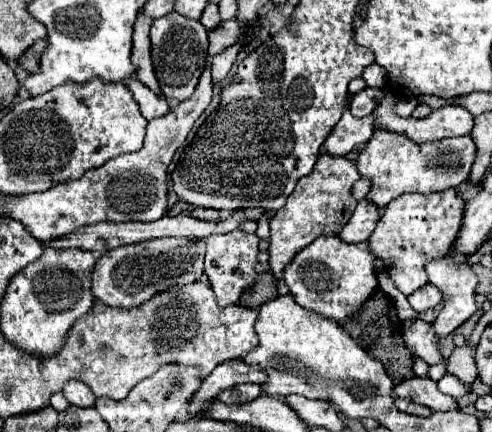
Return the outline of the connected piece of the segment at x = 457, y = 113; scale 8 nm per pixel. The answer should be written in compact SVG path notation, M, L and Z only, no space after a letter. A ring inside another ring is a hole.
M386 92L382 104L374 110L378 114L376 128L390 128L396 132L406 132L414 142L432 142L450 136L470 134L470 126L474 124L472 114L462 106L442 106L434 110L426 118L400 118L392 114L392 94Z

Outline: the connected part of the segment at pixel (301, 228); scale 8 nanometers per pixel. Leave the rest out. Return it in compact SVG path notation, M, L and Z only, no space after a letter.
M320 154L314 170L310 176L302 176L296 182L294 192L288 196L288 202L270 218L270 268L276 280L282 278L284 266L294 258L294 254L308 246L320 234L336 236L342 226L350 220L354 206L358 204L350 192L352 184L360 178L356 170L356 162L330 158L328 154Z

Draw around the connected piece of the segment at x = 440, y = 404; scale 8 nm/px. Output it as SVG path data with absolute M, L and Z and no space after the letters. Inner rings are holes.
M410 378L398 386L394 386L394 396L400 396L400 398L412 398L414 402L422 404L422 406L428 406L430 410L456 410L458 408L458 400L448 396L448 394L442 394L438 390L438 384L430 378Z

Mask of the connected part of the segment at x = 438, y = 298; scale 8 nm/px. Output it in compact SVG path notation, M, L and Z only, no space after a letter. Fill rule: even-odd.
M426 284L426 286L418 288L414 294L410 294L408 296L408 302L410 302L410 306L416 312L424 312L424 310L434 308L436 304L440 304L442 302L442 294L436 290L436 286Z

